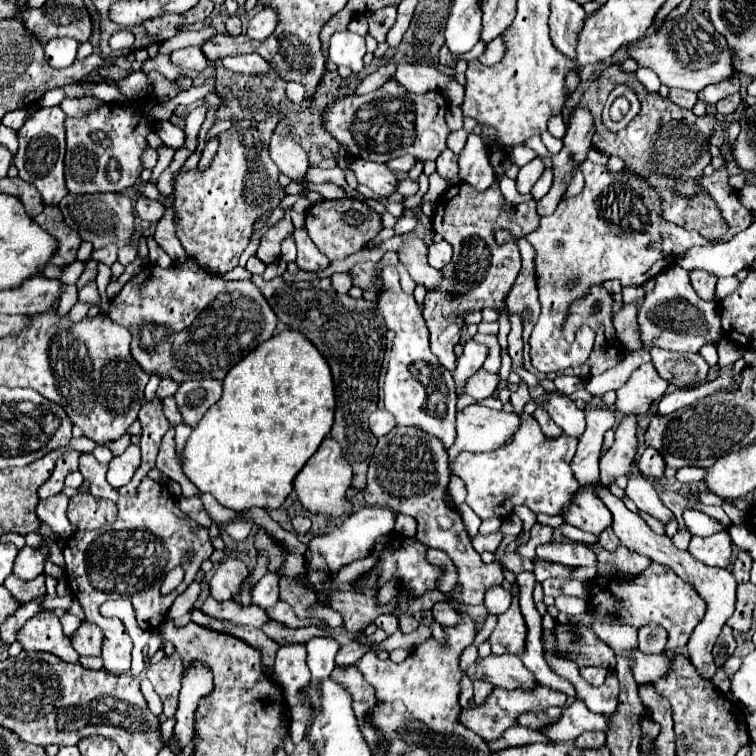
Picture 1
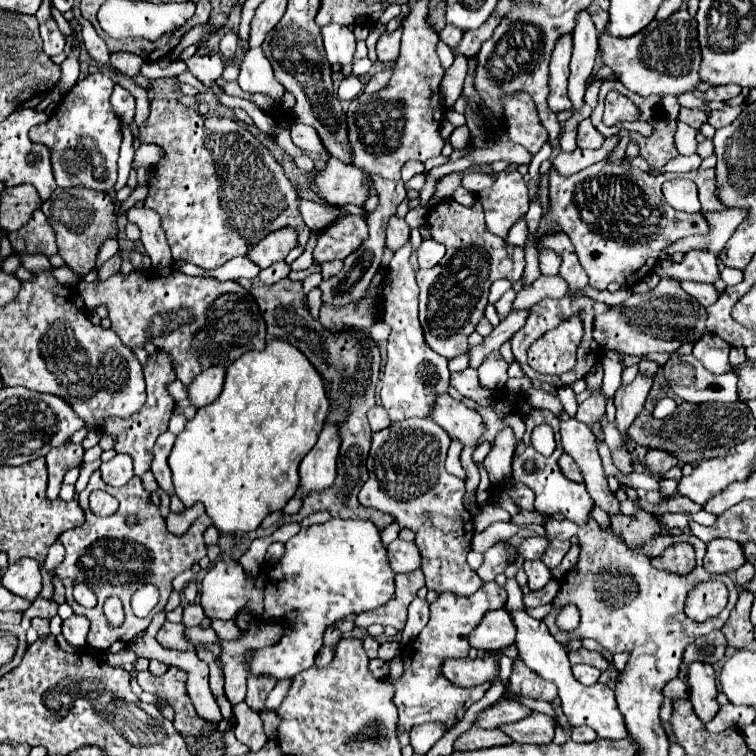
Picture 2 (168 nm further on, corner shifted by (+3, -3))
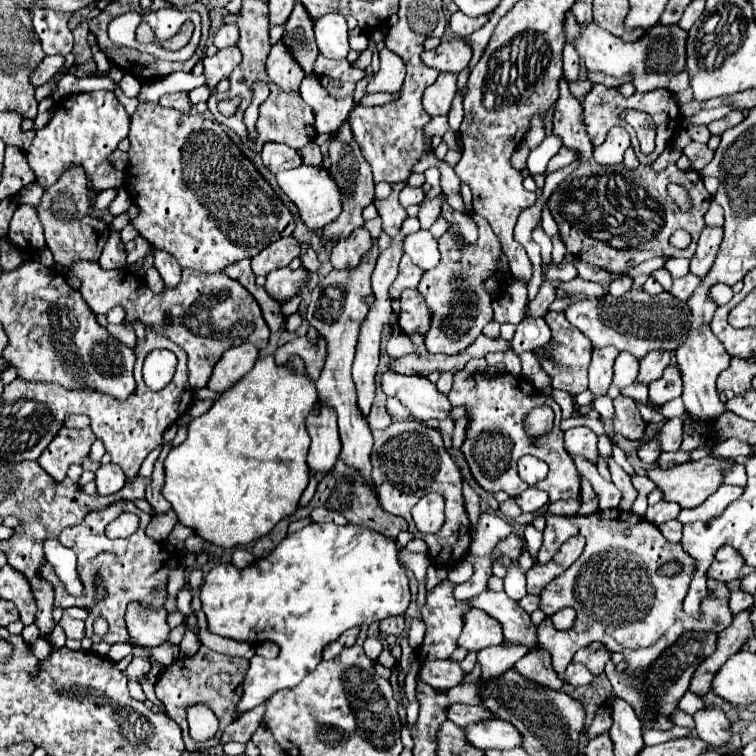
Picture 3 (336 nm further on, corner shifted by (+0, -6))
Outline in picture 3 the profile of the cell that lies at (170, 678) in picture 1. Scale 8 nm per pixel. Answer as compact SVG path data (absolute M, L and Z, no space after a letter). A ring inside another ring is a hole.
M202 645L196 655L184 657L184 659L176 659L160 675L158 683L154 685L156 697L164 703L166 713L180 725L182 737L184 737L184 743L186 743L188 751L202 751L202 749L218 745L218 739L222 737L222 731L234 721L236 703L240 701L240 697L234 693L234 687L244 681L246 671L248 671L248 659L244 659L244 657L228 657L228 655L216 653L216 651L212 651L212 649L208 649L208 647ZM196 703L202 703L202 705L210 707L219 721L219 729L216 735L212 739L202 743L196 743L190 737L190 733L188 733L188 721L186 721L186 709L192 707L192 705L196 705Z

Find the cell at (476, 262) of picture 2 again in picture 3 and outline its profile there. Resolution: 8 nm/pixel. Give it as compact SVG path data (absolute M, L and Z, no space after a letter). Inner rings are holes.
M472 215L472 219L478 225L478 241L466 243L454 231L444 233L438 239L442 261L436 269L424 271L418 285L426 307L430 307L430 331L426 333L428 353L456 355L474 343L484 325L492 321L492 301L484 283L500 269L502 249L498 247L498 237L490 231L490 223L478 215Z

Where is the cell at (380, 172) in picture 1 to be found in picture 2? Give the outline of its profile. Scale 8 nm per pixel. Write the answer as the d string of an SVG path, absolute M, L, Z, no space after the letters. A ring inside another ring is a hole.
M329 158L323 170L311 174L309 182L313 192L329 206L363 206L369 196L371 178L367 178L361 168L343 164L337 158Z

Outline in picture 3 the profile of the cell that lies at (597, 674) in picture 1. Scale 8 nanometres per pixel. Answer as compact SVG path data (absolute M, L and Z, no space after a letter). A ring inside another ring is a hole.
M570 663L568 669L564 671L564 681L578 687L578 685L590 685L594 679L594 675L584 667L584 665L578 665L578 663Z

